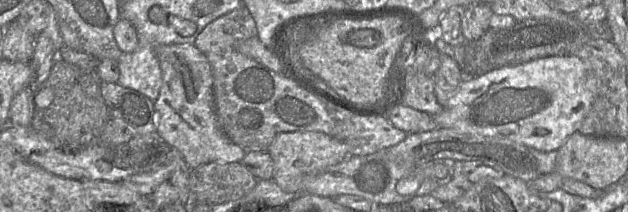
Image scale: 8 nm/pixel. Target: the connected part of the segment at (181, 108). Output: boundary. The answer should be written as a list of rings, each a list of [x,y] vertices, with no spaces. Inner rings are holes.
[[[194,44],[160,45],[155,48],[162,71],[162,86],[154,102],[157,133],[192,169],[210,162],[241,162],[246,152],[232,142],[218,125],[213,74],[207,57]]]

